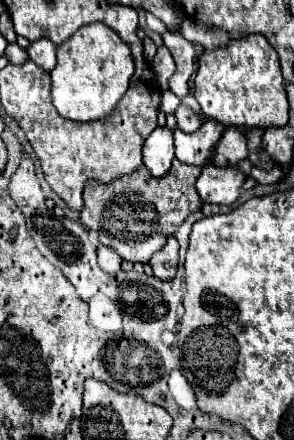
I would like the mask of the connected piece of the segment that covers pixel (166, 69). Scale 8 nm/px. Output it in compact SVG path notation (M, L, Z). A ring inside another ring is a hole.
M159 47L151 65L153 65L153 71L157 75L159 85L161 87L167 87L167 79L175 73L175 61L173 61L169 49L167 47Z

